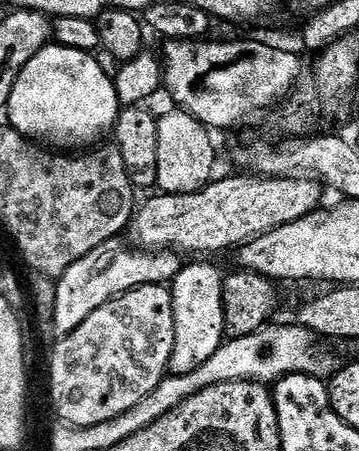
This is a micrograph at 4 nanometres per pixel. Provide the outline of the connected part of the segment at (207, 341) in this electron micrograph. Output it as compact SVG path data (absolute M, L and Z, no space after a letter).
M186 264L171 283L175 307L175 351L171 351L169 369L174 374L193 372L203 367L226 340L224 317L225 277L213 265Z

